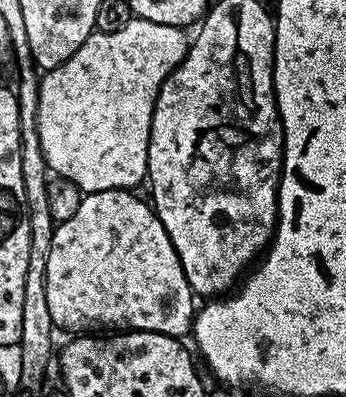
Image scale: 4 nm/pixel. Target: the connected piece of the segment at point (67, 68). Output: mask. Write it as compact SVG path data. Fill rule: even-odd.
M134 18L117 32L93 31L65 64L45 71L39 77L40 94L36 100L38 138L45 162L53 173L77 184L84 194L115 188L136 190L140 183L145 183L152 111L165 78L188 53L190 40L183 34L174 26L155 25Z

